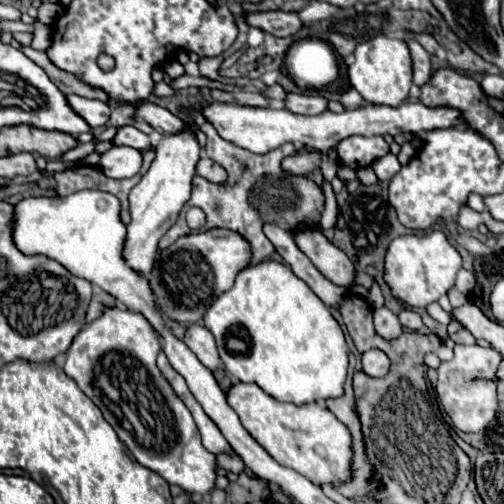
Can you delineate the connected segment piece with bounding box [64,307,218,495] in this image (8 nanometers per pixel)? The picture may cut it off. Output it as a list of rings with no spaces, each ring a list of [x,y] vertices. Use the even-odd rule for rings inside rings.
[[[114,307],[76,335],[66,353],[64,371],[96,403],[140,465],[156,471],[170,485],[208,495],[216,487],[216,455],[204,449],[190,411],[156,367],[160,349],[158,333],[142,315]],[[96,383],[112,383],[116,389],[100,389]]]

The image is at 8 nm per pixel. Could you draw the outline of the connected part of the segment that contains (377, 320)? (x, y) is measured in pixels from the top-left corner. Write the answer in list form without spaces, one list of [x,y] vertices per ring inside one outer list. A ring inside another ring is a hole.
[[[386,307],[374,309],[374,327],[382,339],[398,339],[402,335],[400,319]]]

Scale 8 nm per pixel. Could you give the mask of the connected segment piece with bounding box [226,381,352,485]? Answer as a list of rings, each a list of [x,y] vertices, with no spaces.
[[[232,383],[226,393],[228,405],[240,417],[244,429],[284,467],[298,471],[312,483],[342,483],[350,469],[350,433],[326,407],[318,403],[294,405],[272,399],[256,383]]]

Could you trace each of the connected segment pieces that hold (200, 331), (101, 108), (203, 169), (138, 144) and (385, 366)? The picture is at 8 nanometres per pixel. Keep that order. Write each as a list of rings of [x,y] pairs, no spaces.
[[[190,325],[188,331],[186,331],[186,337],[184,337],[184,343],[200,359],[200,363],[204,367],[208,367],[210,371],[216,371],[220,367],[220,357],[218,357],[218,349],[216,349],[214,337],[206,327]]]
[[[66,95],[68,105],[90,125],[90,127],[102,127],[110,119],[110,107],[104,101],[98,99],[84,99],[80,95]]]
[[[202,157],[196,165],[196,173],[212,183],[226,183],[228,173],[224,171],[224,167],[220,167],[216,161],[212,161],[210,157]]]
[[[132,125],[118,127],[116,135],[112,137],[112,143],[116,147],[132,147],[132,149],[138,149],[138,151],[146,151],[150,147],[148,137],[142,131],[138,131],[136,127],[132,127]]]
[[[380,349],[362,353],[362,371],[370,377],[384,377],[390,369],[390,359]]]

